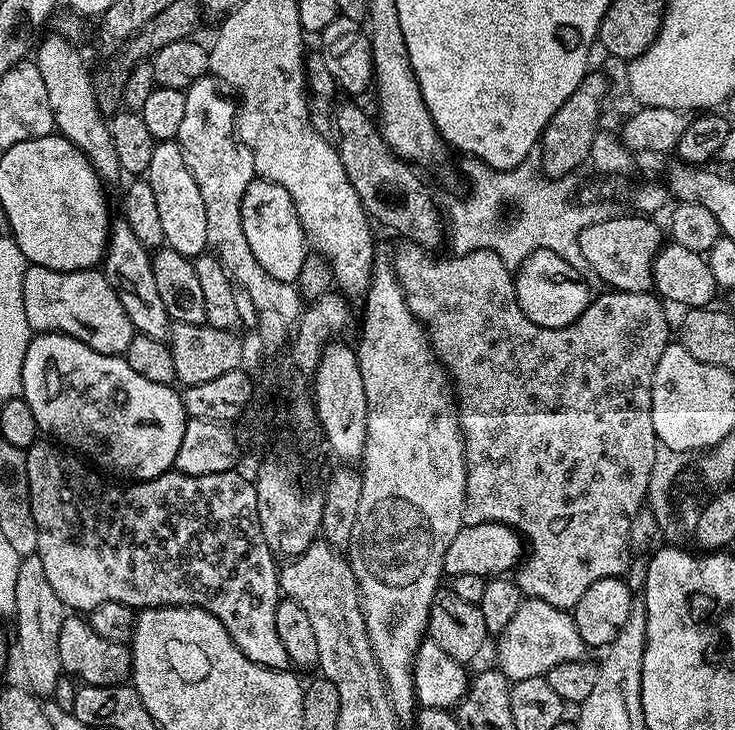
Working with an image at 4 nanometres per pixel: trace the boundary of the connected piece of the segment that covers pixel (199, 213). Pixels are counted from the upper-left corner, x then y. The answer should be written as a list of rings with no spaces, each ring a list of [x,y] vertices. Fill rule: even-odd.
[[[175,139],[156,143],[154,155],[150,157],[146,179],[150,182],[150,190],[154,190],[155,200],[158,201],[158,215],[162,221],[165,245],[189,258],[205,255],[208,239],[206,206],[202,202],[202,190],[198,190],[198,182],[194,182],[194,174],[190,174],[186,158],[182,158],[182,150]]]

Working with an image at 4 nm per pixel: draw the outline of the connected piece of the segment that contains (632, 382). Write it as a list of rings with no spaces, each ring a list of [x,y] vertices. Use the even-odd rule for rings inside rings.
[[[405,239],[400,243],[404,244],[398,245],[390,252],[392,269],[400,283],[400,289],[404,291],[409,310],[424,325],[432,351],[436,353],[436,359],[444,365],[450,377],[460,413],[460,429],[464,432],[464,457],[468,471],[464,522],[494,522],[516,529],[526,541],[526,555],[514,572],[514,579],[521,593],[534,600],[550,602],[550,606],[558,606],[565,610],[575,609],[578,598],[582,598],[582,594],[586,594],[586,590],[590,590],[594,582],[610,576],[623,577],[624,571],[628,568],[632,523],[648,499],[650,470],[654,467],[654,454],[658,443],[652,417],[652,383],[658,358],[662,358],[670,343],[665,305],[660,297],[652,292],[604,290],[597,300],[596,297],[589,299],[584,313],[570,326],[543,328],[530,322],[530,318],[522,314],[522,306],[518,306],[516,297],[513,269],[508,268],[498,254],[479,248],[465,256],[452,254],[449,255],[449,260],[435,260],[431,251],[421,248],[413,240]]]

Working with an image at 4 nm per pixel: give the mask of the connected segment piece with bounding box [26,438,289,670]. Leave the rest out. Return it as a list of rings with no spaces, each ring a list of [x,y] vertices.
[[[48,438],[37,439],[36,443],[31,444],[26,450],[26,478],[30,478],[30,510],[34,514],[34,526],[38,530],[38,546],[35,555],[42,562],[42,570],[46,570],[46,579],[50,581],[54,594],[58,594],[58,598],[64,603],[65,609],[87,614],[92,611],[94,606],[102,606],[102,602],[122,602],[133,610],[181,606],[201,608],[214,614],[214,618],[218,618],[218,622],[222,622],[222,626],[226,626],[230,638],[236,643],[238,650],[242,650],[242,654],[246,654],[246,658],[250,658],[250,662],[258,662],[267,668],[287,669],[289,663],[286,646],[282,646],[282,638],[278,638],[274,626],[276,605],[278,597],[281,595],[278,560],[273,556],[270,546],[266,546],[266,538],[262,534],[262,526],[258,522],[255,483],[249,477],[247,480],[240,470],[202,474],[201,476],[188,476],[184,472],[169,470],[153,480],[129,483],[127,485],[129,488],[123,492],[120,488],[111,488],[99,476],[99,474],[101,475],[99,471],[91,472],[87,466],[89,467],[79,455],[57,446]]]

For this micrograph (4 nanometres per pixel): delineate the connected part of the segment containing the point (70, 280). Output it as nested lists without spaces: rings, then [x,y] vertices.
[[[33,264],[26,270],[22,298],[26,306],[26,322],[33,333],[61,332],[63,336],[74,338],[90,350],[98,350],[98,354],[107,356],[123,356],[124,351],[130,346],[134,329],[126,310],[122,310],[122,302],[118,302],[118,294],[110,286],[103,271],[89,270],[87,272],[59,272]]]

